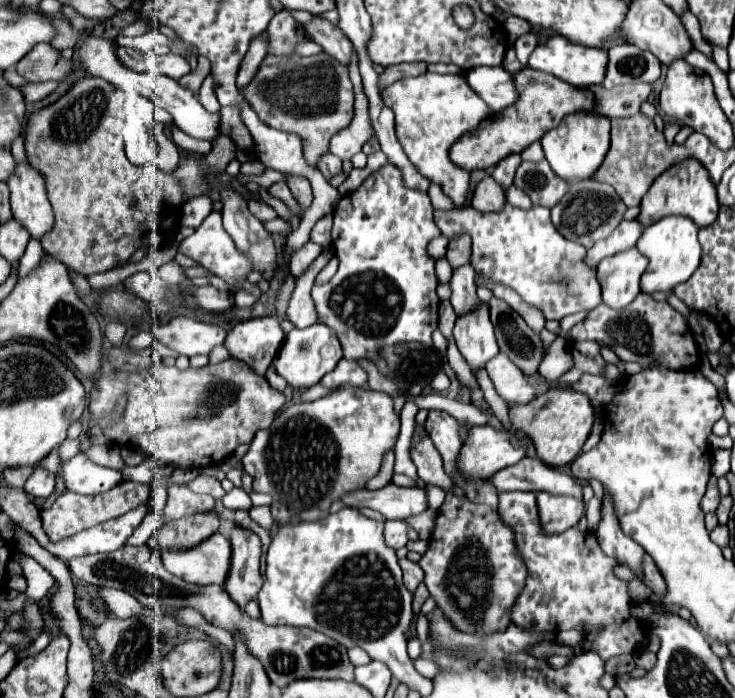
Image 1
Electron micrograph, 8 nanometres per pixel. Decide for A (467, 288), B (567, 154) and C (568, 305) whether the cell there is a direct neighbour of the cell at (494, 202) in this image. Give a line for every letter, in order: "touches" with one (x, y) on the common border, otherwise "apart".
A: apart
B: apart
C: touches (487, 211)

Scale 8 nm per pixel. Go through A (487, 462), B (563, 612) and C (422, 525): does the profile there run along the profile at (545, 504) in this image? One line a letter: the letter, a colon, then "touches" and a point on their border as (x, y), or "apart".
A: apart
B: touches (542, 524)
C: apart

